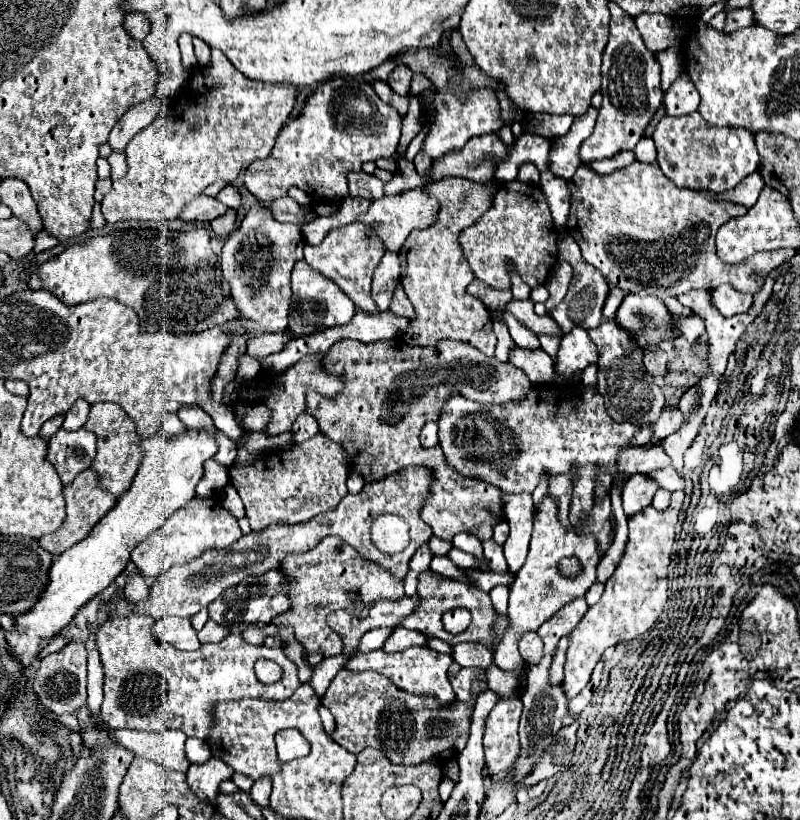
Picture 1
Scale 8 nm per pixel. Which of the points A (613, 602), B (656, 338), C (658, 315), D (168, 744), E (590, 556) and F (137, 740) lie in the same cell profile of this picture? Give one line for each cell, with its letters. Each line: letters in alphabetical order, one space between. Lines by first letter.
A
B C
D F
E

